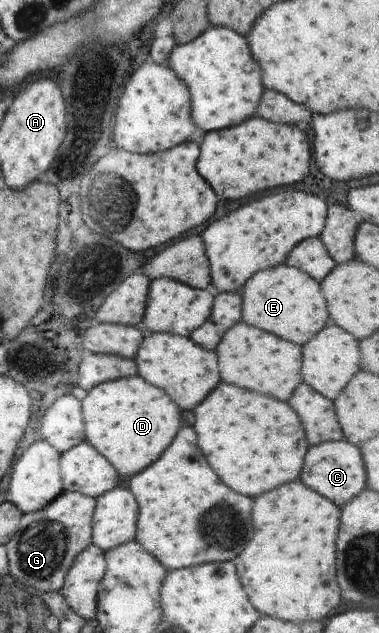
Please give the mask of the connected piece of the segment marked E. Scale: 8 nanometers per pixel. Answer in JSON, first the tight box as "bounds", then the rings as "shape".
{"bounds":[241,264,330,346],"shape":[[[286,264],[261,270],[248,280],[241,292],[242,321],[278,338],[304,346],[330,322],[326,299],[319,284],[305,272]]]}

